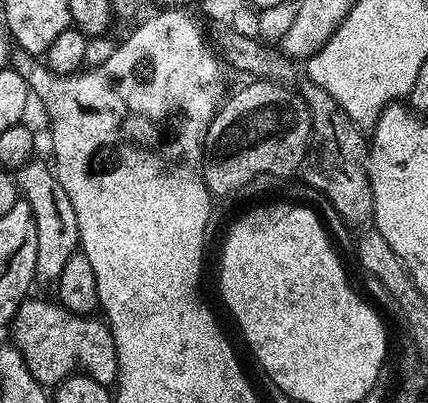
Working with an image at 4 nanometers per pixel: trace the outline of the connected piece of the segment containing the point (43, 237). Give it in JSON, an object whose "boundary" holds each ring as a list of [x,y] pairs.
{"boundary":[[[32,158],[24,167],[17,169],[16,183],[21,199],[32,206],[32,218],[36,218],[36,270],[35,277],[39,281],[57,281],[60,270],[64,270],[68,258],[79,251],[78,223],[76,210],[72,210],[72,202],[68,202],[68,194],[64,194],[64,186],[60,186],[58,175],[49,163],[39,158]]]}

